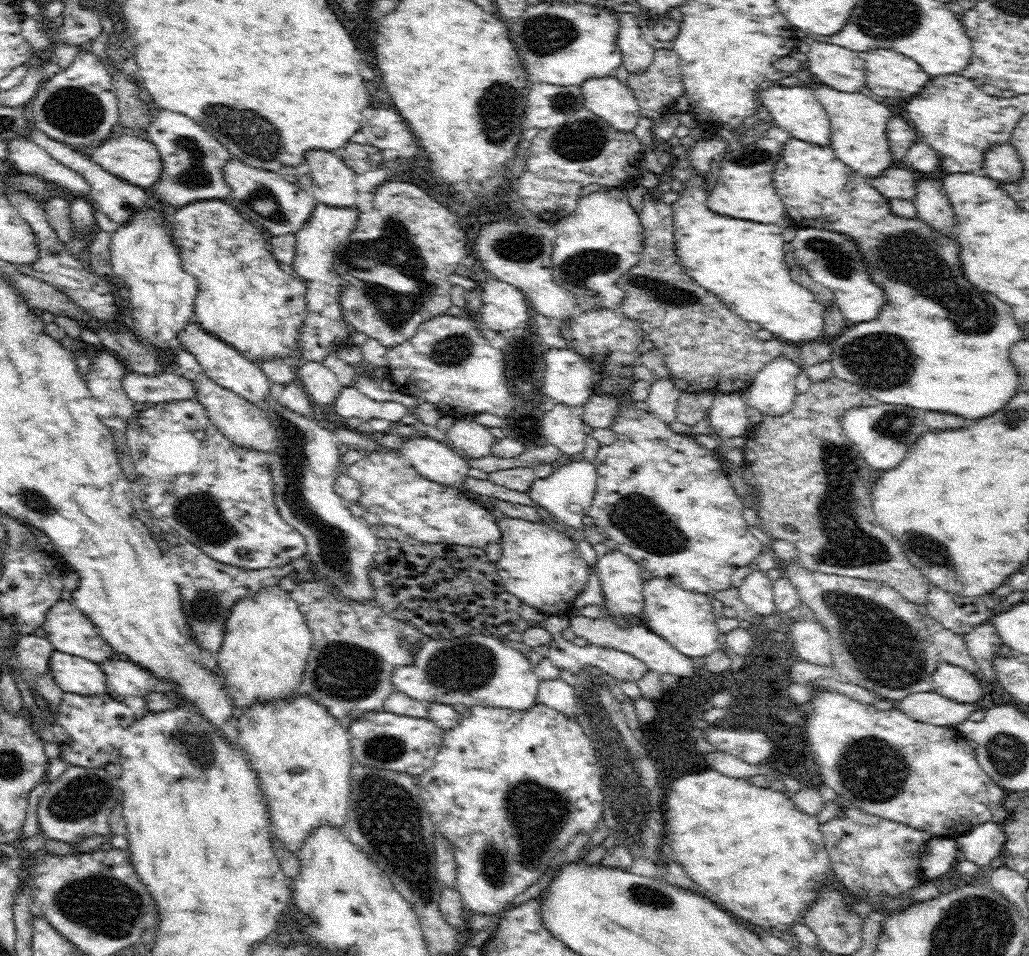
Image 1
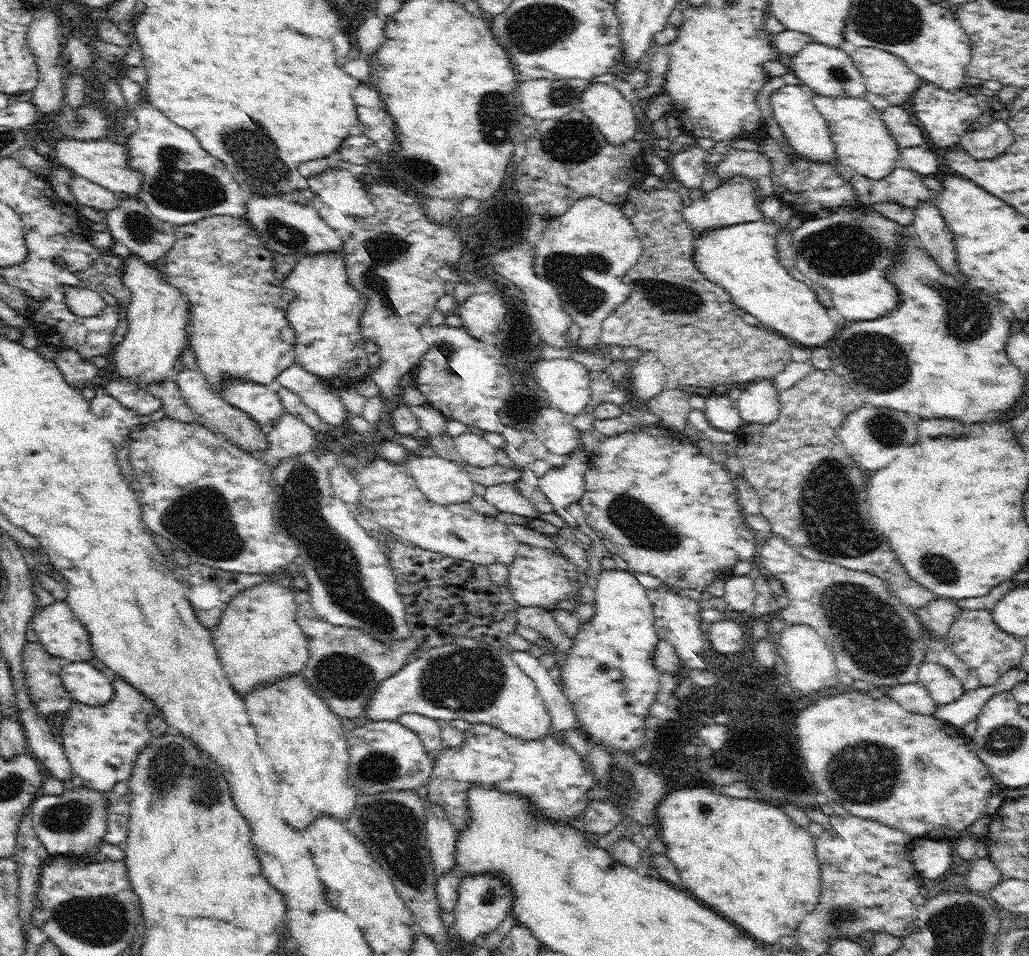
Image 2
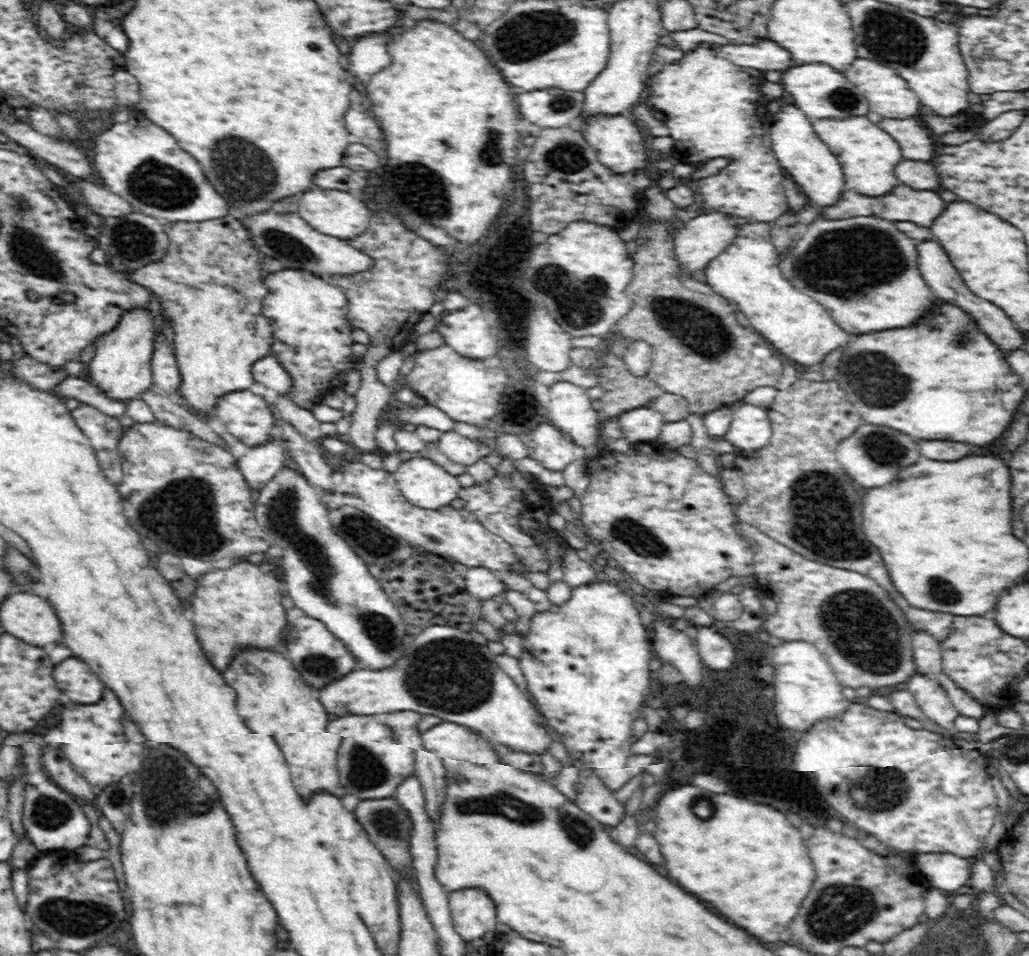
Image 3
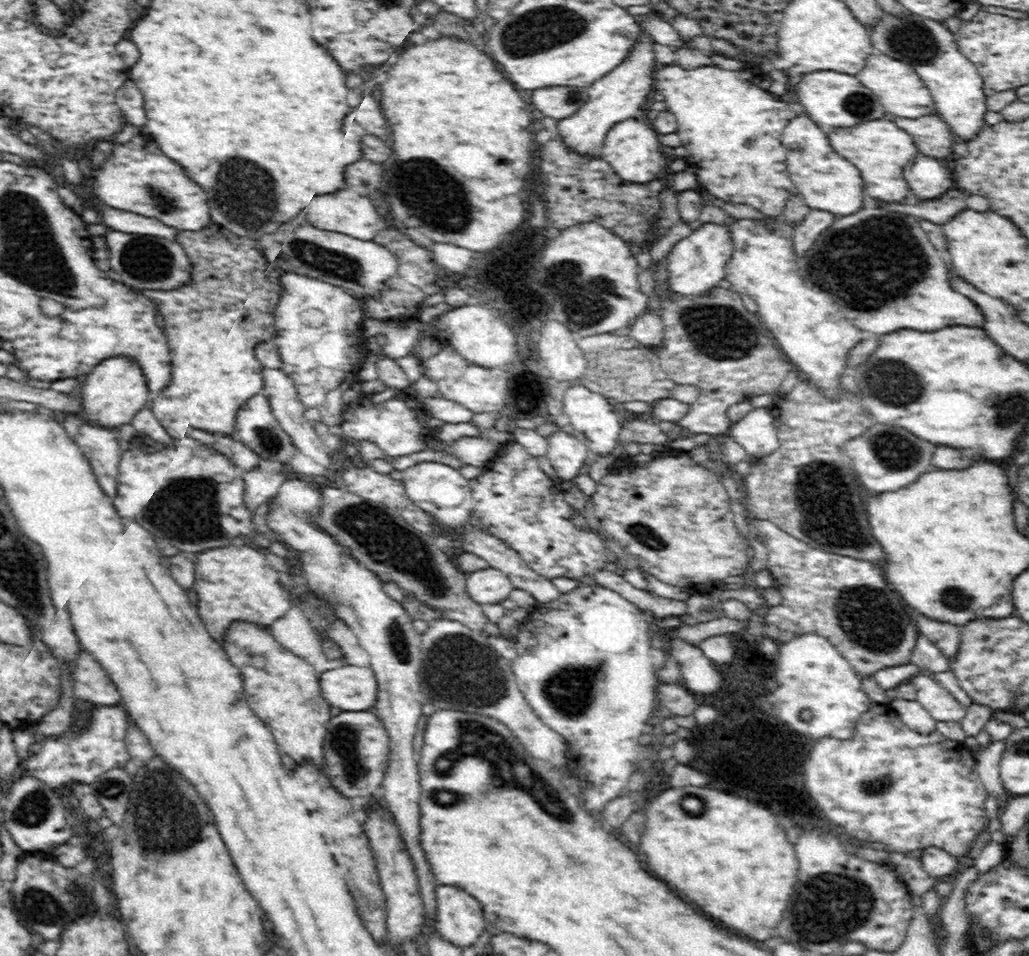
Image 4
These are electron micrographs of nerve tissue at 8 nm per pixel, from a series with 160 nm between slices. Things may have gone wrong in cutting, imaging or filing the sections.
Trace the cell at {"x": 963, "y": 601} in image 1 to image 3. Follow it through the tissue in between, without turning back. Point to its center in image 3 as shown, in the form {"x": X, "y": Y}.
{"x": 928, "y": 651}

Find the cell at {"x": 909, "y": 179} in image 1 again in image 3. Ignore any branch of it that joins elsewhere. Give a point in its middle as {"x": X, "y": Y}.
{"x": 923, "y": 208}

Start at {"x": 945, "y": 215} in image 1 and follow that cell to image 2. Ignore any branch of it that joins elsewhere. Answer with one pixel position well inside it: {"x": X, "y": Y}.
{"x": 931, "y": 228}

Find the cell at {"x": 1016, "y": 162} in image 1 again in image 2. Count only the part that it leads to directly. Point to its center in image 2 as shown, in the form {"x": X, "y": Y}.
{"x": 983, "y": 144}

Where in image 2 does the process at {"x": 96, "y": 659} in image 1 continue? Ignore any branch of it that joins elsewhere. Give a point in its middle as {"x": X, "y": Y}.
{"x": 59, "y": 632}

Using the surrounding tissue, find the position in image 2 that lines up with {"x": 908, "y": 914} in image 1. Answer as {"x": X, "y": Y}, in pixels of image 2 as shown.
{"x": 914, "y": 922}

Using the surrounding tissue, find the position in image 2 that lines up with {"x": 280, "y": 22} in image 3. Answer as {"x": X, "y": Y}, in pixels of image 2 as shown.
{"x": 282, "y": 14}

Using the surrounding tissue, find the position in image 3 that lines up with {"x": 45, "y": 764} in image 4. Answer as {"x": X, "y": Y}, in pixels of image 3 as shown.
{"x": 49, "y": 771}

